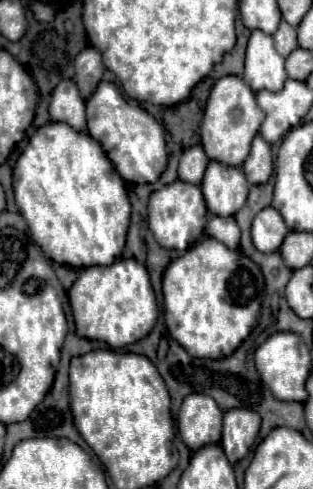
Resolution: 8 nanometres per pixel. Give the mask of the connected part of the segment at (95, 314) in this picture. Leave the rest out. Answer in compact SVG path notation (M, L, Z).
M121 258L111 266L89 266L69 290L77 336L107 342L111 348L129 346L145 338L157 322L157 300L147 268L135 258Z

